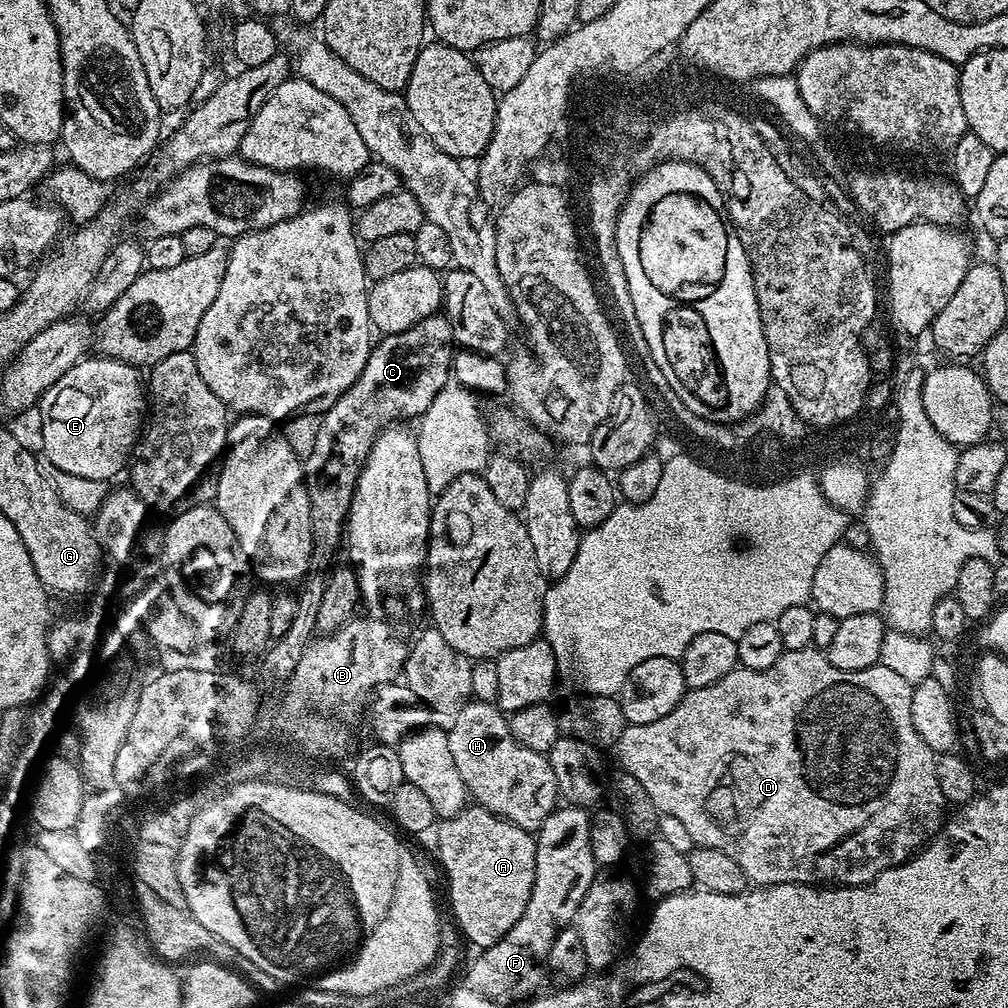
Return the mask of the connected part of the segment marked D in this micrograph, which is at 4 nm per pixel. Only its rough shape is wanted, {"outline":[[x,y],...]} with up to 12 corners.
{"outline":[[821,649],[614,752],[753,885],[858,888],[946,823],[913,685]]}

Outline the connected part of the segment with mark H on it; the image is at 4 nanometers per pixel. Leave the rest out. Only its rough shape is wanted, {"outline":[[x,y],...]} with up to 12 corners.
{"outline":[[472,700],[447,725],[479,807],[535,833],[561,803],[543,752]]}

